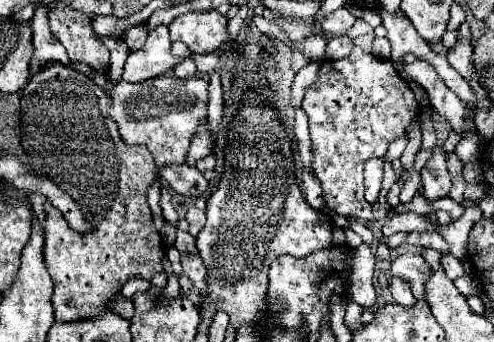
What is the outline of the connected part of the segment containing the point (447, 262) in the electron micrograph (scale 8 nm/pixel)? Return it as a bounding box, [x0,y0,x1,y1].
[441,254,465,280]

